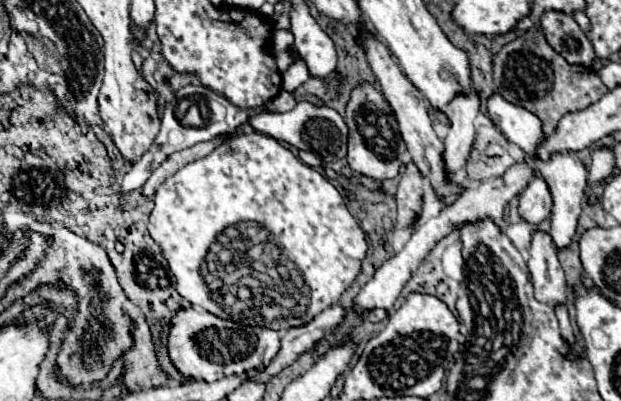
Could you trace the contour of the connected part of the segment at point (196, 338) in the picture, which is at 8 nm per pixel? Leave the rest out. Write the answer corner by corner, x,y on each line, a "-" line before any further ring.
200,307
178,309
168,323
168,355
172,365
194,381
216,381
224,375
244,373
250,367
264,367
278,353
280,339
272,329
246,327
224,321

